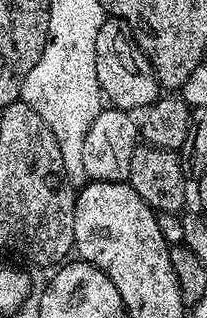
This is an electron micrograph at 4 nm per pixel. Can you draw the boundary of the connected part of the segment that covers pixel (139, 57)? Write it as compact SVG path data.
M109 17L103 27L99 27L99 35L95 39L95 75L104 100L115 109L141 111L159 96L157 76L149 57L139 47L133 28L117 17Z

